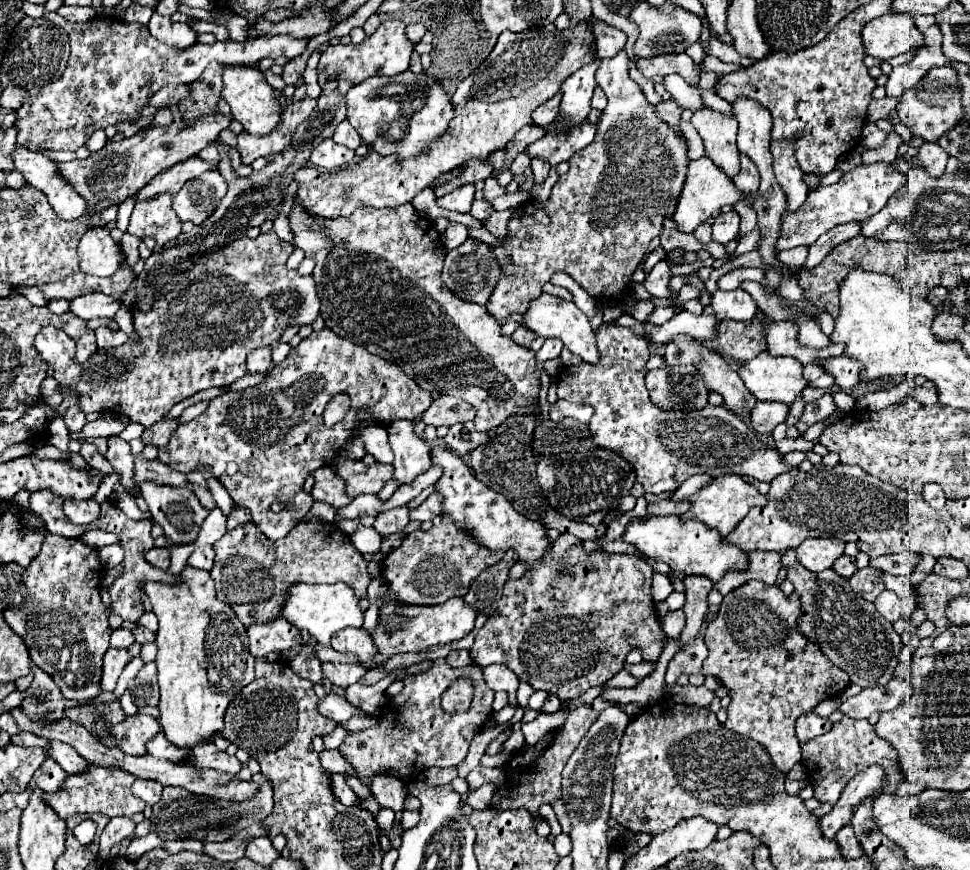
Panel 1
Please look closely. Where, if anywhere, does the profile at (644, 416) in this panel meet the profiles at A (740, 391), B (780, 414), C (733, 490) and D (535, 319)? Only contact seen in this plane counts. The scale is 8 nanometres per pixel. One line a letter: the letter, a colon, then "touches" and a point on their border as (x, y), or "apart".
A: touches (732, 412)
B: touches (753, 428)
C: touches (727, 474)
D: touches (598, 351)

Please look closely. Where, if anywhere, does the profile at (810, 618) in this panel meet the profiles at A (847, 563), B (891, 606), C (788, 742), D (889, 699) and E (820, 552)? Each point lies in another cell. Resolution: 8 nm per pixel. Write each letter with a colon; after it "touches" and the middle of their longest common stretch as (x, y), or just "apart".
A: touches (837, 574)
B: touches (881, 614)
C: touches (814, 643)
D: touches (877, 685)
E: touches (806, 567)

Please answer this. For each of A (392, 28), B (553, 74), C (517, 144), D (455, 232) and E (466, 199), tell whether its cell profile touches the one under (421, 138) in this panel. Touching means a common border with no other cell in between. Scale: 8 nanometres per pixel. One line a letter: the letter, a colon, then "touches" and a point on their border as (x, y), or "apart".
A: touches (381, 76)
B: touches (426, 149)
C: apart
D: apart
E: apart

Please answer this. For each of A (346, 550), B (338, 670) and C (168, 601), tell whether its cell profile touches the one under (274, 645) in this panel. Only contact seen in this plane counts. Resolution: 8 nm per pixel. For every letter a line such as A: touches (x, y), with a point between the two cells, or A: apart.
A: touches (263, 621)
B: apart
C: touches (248, 643)

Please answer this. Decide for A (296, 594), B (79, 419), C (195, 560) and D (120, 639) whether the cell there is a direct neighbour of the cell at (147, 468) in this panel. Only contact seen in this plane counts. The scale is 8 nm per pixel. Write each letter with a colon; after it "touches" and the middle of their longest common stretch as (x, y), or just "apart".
A: apart
B: apart
C: apart
D: apart

